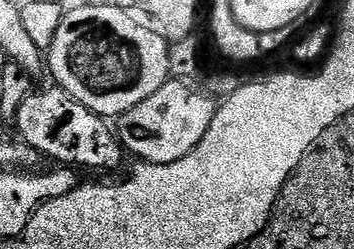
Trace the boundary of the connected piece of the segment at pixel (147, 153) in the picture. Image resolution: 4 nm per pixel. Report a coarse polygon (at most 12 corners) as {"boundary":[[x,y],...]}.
{"boundary":[[172,77],[118,116],[139,161],[181,161],[201,145],[216,100]]}

